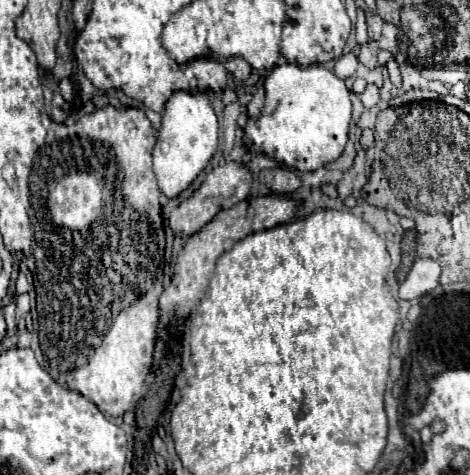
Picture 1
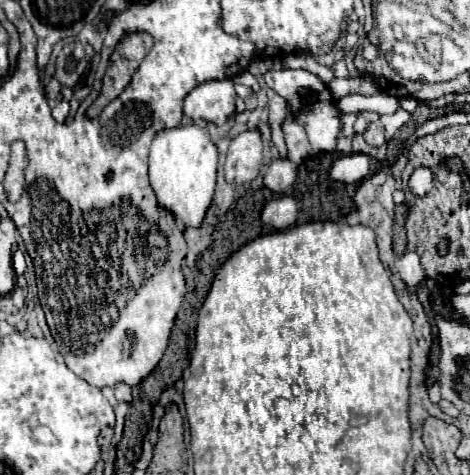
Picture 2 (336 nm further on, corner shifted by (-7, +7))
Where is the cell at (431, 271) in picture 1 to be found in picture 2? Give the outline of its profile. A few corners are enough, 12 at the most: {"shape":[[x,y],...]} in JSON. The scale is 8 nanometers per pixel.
{"shape":[[413,251],[403,253],[395,267],[407,287],[425,281],[427,273],[421,257]]}

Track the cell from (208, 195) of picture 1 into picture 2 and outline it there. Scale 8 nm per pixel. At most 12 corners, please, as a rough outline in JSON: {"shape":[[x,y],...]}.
{"shape":[[259,131],[233,137],[225,181],[249,185],[261,171]]}

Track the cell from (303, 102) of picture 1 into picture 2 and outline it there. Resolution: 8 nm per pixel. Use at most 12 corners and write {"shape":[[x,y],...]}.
{"shape":[[305,69],[267,71],[267,87],[307,127],[315,153],[335,151],[343,115]]}

